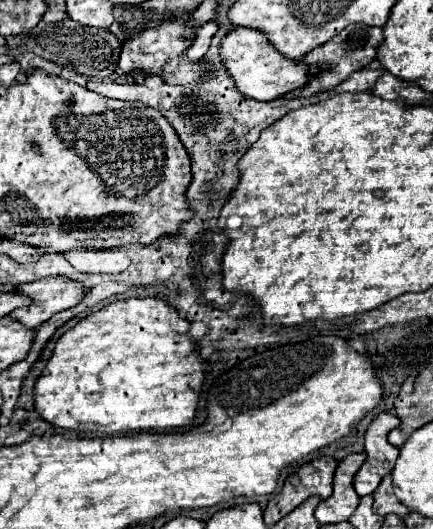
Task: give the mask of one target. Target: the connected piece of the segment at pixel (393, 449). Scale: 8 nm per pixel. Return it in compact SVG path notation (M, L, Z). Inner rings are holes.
M379 414L365 432L365 452L367 460L361 470L355 474L353 486L359 496L373 494L379 486L381 478L389 474L399 456L399 448L387 442L387 434L399 426L399 418L395 414Z

